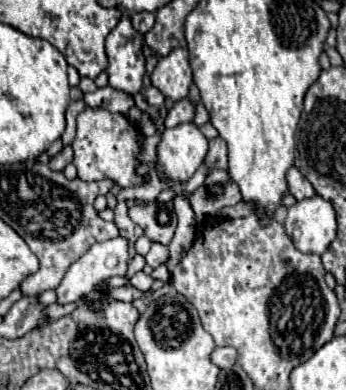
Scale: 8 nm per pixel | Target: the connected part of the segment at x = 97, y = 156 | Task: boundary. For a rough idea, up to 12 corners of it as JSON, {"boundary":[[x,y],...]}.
{"boundary":[[87,107],[77,117],[73,165],[83,181],[123,189],[135,173],[139,129]]}

